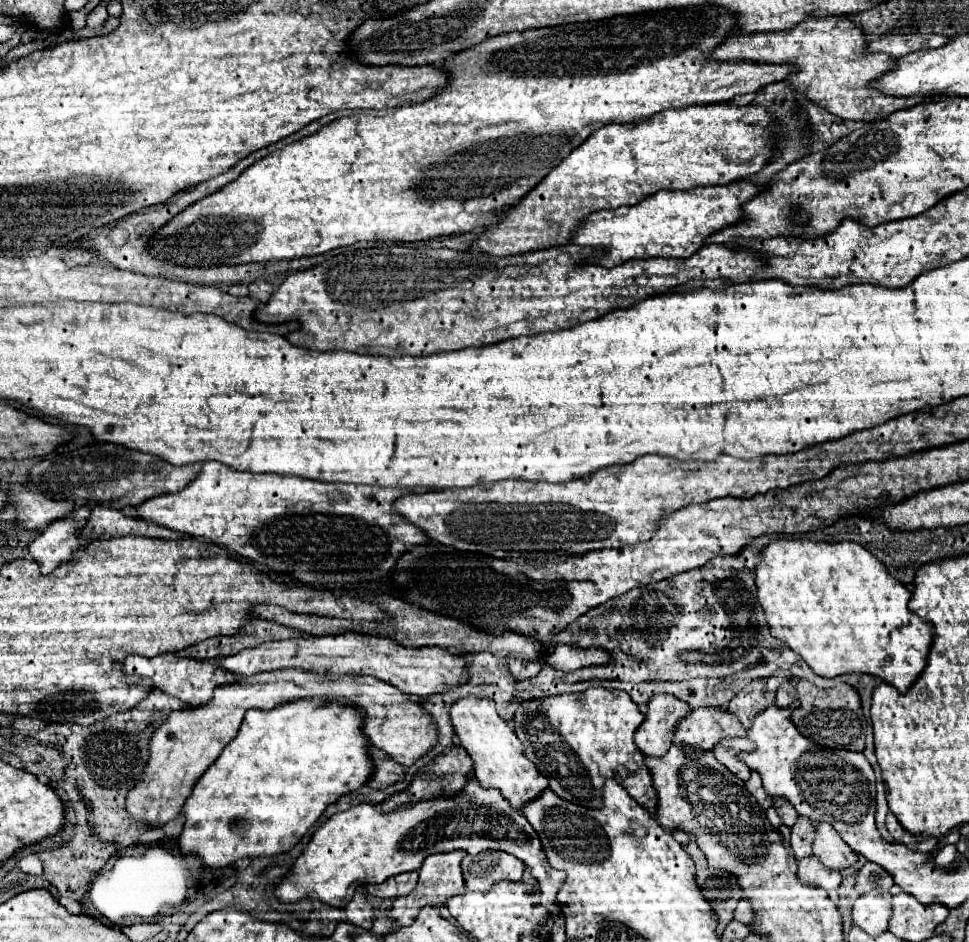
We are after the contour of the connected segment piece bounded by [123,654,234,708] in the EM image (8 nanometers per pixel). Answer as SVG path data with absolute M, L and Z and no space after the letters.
M162 654L153 658L147 658L139 655L128 655L124 658L123 671L126 674L136 674L152 679L152 686L160 688L164 694L176 696L188 706L196 708L206 704L212 698L212 690L222 684L234 682L234 674L218 668L210 660L192 660L192 658L178 658L174 654Z

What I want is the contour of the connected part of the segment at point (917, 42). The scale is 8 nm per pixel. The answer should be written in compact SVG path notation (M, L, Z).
M884 34L884 38L868 42L868 52L884 52L890 58L898 60L908 52L924 50L924 48L940 48L948 42L946 36L940 34Z

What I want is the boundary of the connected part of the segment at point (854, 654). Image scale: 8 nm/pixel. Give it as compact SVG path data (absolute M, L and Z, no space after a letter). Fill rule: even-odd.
M776 538L760 550L754 582L770 634L800 654L818 676L832 678L846 672L874 674L904 694L922 674L932 644L932 626L910 612L910 590L892 578L886 566L860 544L848 540L812 542Z

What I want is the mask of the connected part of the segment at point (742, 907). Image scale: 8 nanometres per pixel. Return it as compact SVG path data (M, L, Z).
M740 900L738 902L738 906L736 906L736 910L734 910L734 920L738 920L738 922L742 922L742 924L750 924L752 922L752 908L750 908L750 904L746 902L746 900Z

